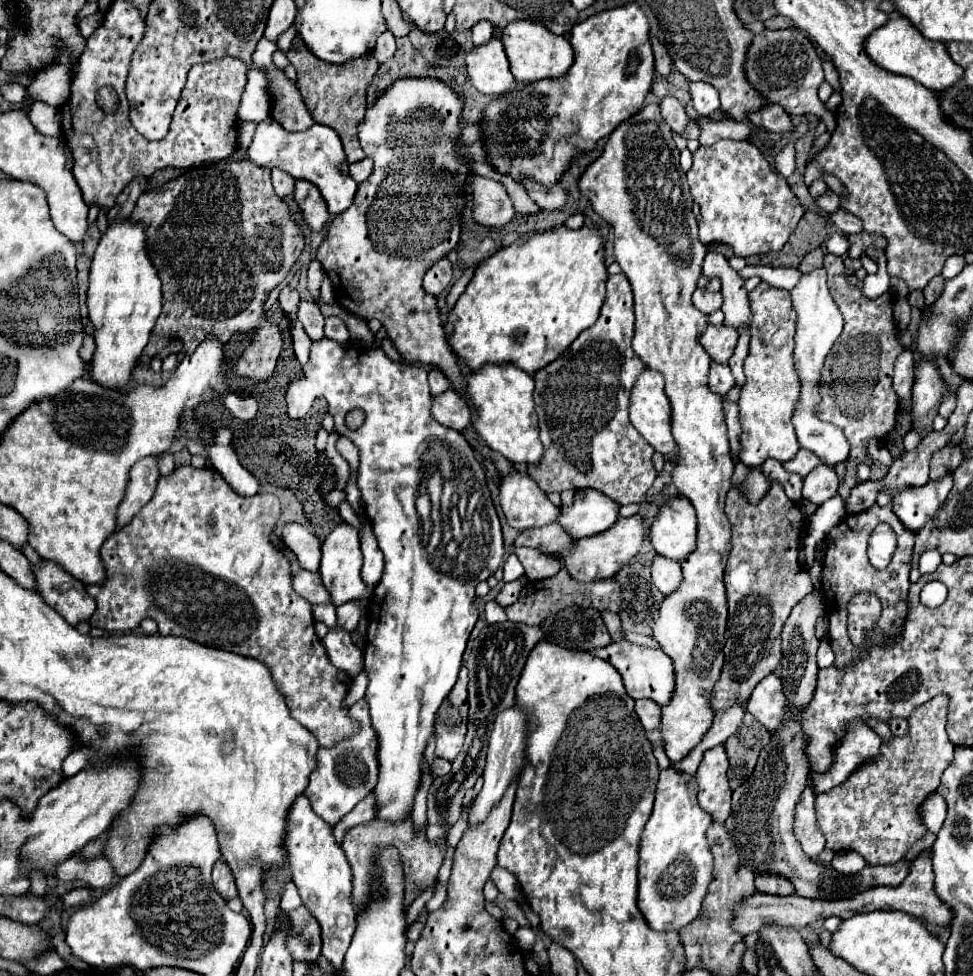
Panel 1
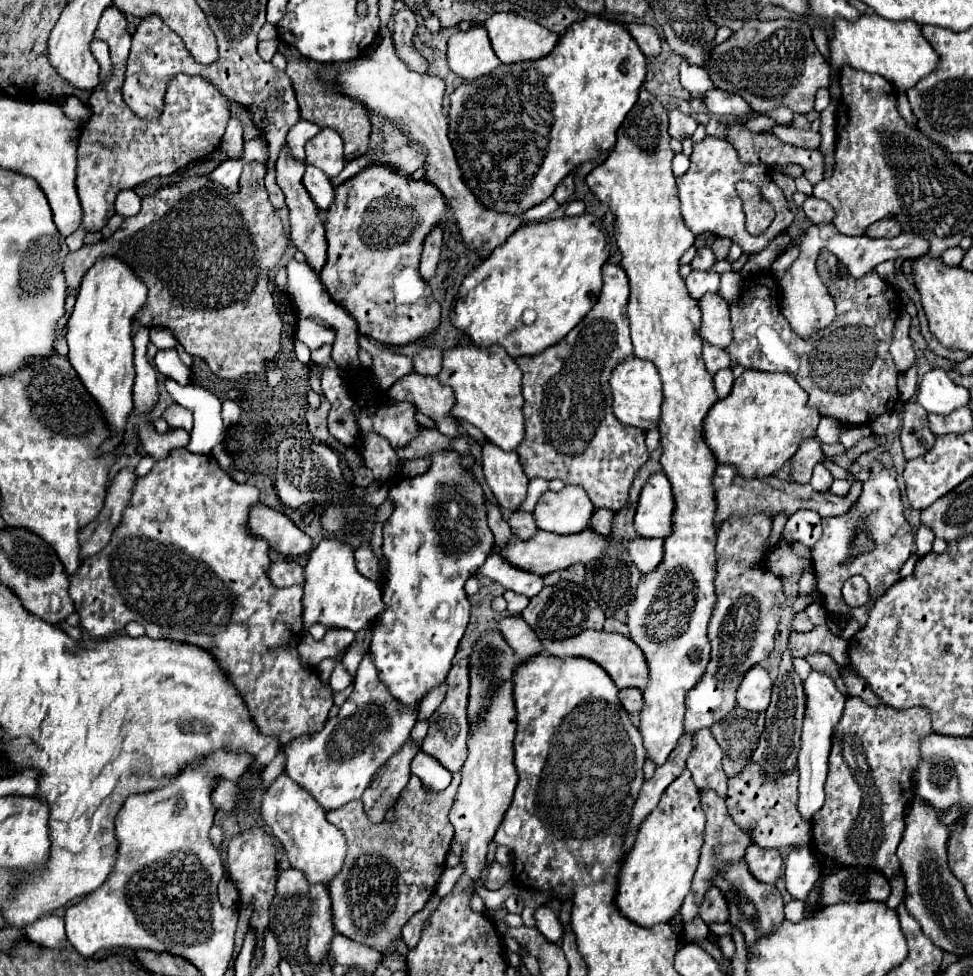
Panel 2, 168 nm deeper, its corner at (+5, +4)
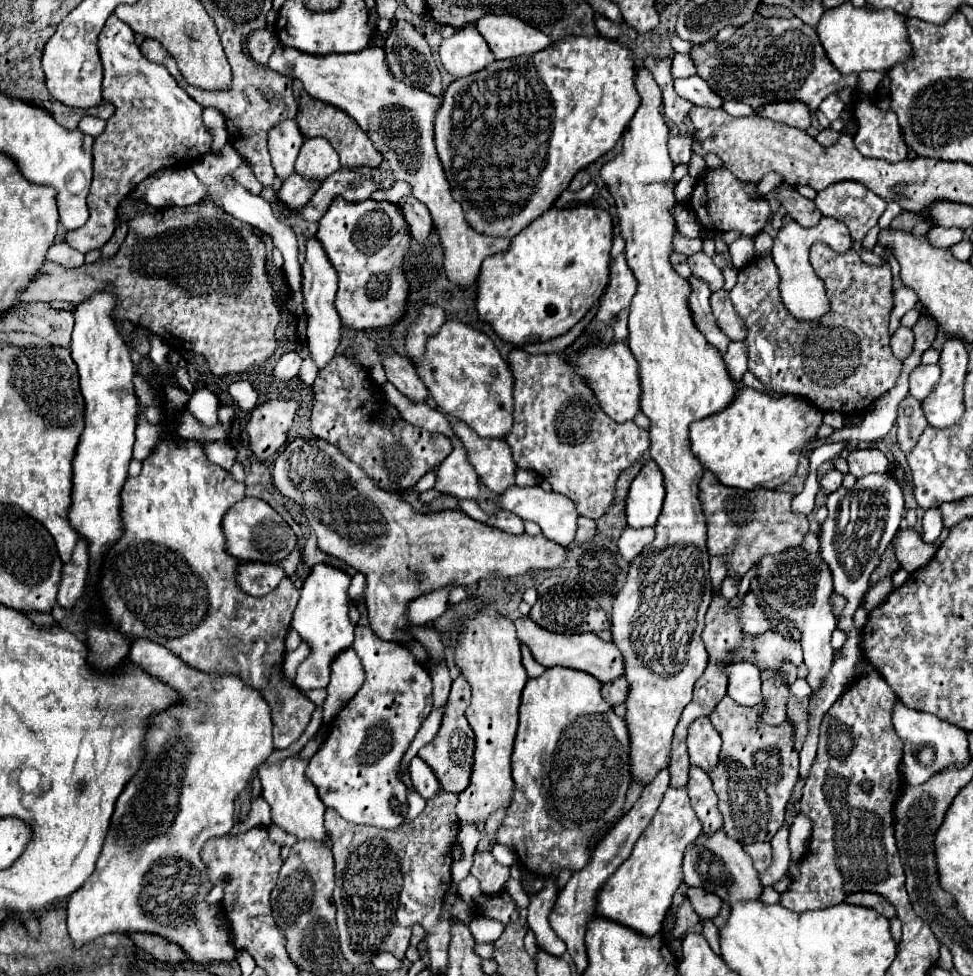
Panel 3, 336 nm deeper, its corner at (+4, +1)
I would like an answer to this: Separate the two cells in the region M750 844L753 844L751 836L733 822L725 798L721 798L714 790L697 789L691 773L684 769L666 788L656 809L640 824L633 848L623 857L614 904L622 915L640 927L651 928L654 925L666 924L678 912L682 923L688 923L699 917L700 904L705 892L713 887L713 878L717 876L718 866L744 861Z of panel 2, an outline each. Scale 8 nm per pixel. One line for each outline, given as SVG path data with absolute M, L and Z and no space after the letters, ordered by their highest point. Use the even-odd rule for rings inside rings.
M687 769L666 788L656 809L640 824L633 848L624 855L617 878L614 904L628 920L640 927L668 923L680 911L684 897L690 893L704 843L705 814L701 807L700 791Z
M704 789L700 791L700 802L705 814L704 843L696 873L692 880L690 893L684 897L684 902L679 911L682 923L688 923L693 918L699 917L700 904L704 899L705 892L713 887L713 878L717 876L719 865L732 862L744 861L744 855L748 846L753 844L751 836L748 836L736 823L733 822L728 810L725 798L721 798L714 790Z

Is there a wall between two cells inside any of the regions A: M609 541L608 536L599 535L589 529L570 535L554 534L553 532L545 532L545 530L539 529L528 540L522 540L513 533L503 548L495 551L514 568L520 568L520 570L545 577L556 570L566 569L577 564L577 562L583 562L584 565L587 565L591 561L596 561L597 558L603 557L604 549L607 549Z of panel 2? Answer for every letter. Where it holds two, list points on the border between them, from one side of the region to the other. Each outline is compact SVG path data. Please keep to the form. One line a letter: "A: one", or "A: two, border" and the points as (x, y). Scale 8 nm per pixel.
A: one

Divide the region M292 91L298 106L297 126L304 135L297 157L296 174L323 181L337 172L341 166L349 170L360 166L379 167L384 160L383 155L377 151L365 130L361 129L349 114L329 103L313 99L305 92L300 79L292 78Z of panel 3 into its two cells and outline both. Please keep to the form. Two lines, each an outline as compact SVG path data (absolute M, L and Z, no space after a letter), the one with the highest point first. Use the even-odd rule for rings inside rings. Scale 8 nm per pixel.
M292 78L292 91L298 106L297 126L304 138L325 137L333 145L335 151L339 153L342 167L349 170L360 166L379 167L384 160L383 155L377 151L369 135L365 134L365 130L361 129L349 114L338 109L338 107L329 105L329 103L313 99L309 93L305 92L300 79Z
M325 137L304 138L296 162L296 174L323 181L341 168L339 153Z

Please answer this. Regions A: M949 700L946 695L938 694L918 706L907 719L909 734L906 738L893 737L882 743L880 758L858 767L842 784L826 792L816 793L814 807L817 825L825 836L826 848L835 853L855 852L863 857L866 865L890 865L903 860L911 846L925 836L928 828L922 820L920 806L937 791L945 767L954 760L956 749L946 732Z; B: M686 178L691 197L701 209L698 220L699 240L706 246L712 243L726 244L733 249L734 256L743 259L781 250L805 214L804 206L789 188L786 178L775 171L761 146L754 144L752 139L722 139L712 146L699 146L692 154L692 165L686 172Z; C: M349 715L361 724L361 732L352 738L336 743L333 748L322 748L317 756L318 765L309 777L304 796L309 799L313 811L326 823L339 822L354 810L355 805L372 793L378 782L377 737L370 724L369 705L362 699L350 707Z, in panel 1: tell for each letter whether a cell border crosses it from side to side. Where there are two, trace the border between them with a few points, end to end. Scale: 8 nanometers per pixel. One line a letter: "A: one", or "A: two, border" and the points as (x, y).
A: one
B: one
C: one

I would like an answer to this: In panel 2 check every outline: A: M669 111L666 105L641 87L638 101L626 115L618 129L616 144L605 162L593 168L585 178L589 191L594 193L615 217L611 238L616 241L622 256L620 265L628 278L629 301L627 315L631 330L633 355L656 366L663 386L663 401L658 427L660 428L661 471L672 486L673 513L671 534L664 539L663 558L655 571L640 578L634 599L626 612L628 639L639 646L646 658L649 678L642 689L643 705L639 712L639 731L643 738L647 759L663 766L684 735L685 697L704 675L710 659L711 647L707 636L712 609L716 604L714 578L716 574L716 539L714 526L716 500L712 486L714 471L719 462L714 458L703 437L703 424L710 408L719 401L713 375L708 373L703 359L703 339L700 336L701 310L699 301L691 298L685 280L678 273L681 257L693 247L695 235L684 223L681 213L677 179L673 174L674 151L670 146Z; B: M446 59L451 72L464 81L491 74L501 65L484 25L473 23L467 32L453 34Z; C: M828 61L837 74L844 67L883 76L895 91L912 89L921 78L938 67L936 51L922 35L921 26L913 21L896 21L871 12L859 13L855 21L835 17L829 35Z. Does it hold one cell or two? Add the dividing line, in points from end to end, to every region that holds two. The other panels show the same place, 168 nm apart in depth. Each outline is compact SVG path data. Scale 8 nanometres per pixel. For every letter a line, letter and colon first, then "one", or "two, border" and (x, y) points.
A: one
B: one
C: one

